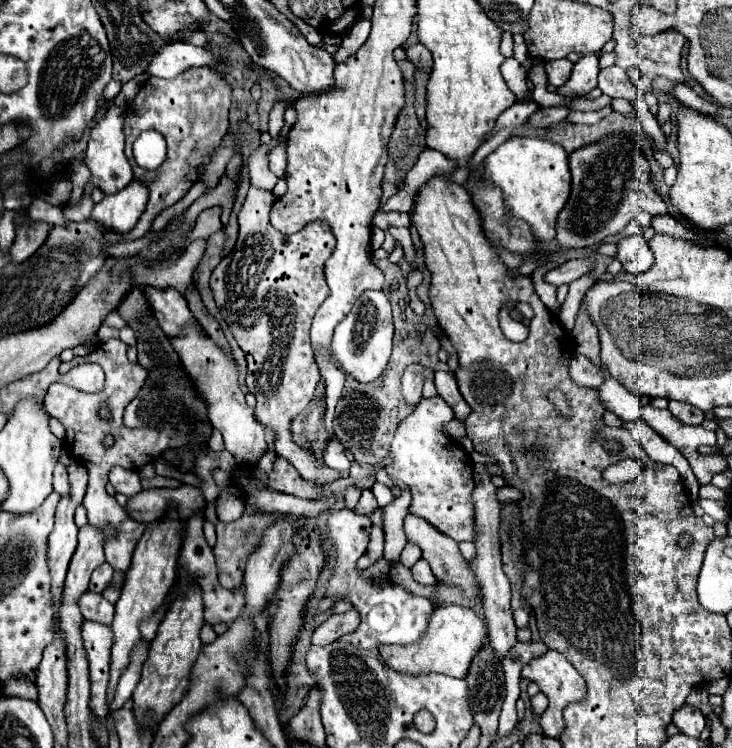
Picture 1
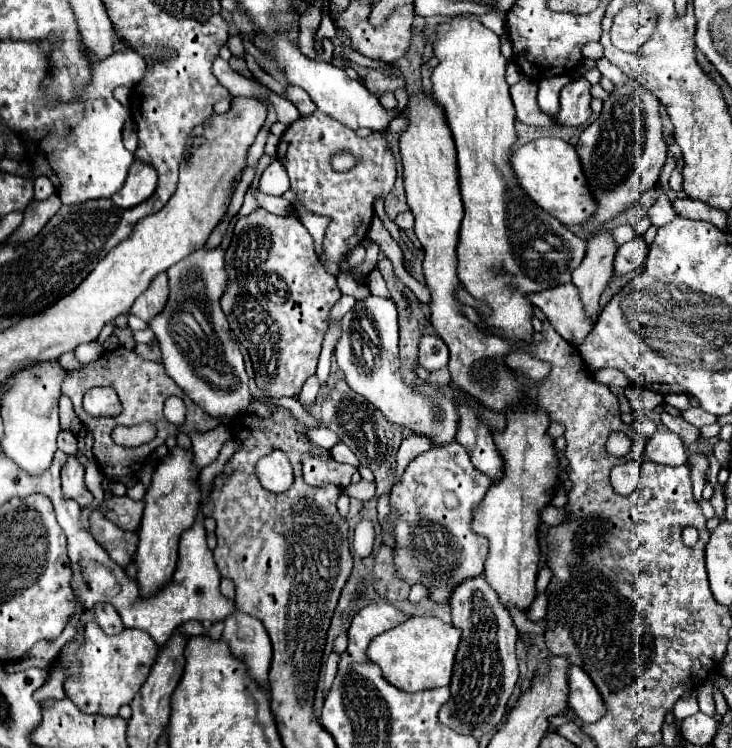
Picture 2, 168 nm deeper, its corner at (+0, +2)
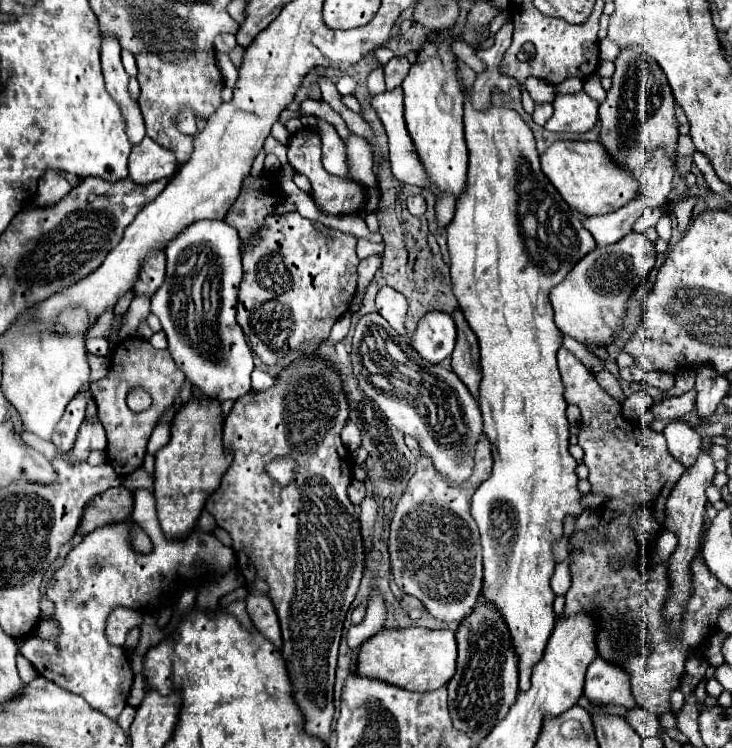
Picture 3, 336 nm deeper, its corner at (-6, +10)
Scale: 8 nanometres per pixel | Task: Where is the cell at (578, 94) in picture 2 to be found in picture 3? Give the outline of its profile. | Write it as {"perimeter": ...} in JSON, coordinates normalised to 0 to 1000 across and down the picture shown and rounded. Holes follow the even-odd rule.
{"perimeter":[[[802,123],[786,126],[761,126],[755,134],[758,150],[747,160],[745,171],[755,176],[802,176],[816,163],[816,144],[813,136]]]}

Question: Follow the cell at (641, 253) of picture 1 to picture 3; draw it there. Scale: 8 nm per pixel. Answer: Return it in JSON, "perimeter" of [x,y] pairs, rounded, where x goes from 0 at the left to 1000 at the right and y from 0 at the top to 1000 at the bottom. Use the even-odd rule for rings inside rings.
{"perimeter":[[[862,310],[840,329],[813,332],[783,356],[766,380],[753,388],[753,409],[758,414],[761,439],[796,460],[832,460],[851,428],[857,398],[881,377],[881,369],[895,353],[895,342],[892,324],[873,310]]]}

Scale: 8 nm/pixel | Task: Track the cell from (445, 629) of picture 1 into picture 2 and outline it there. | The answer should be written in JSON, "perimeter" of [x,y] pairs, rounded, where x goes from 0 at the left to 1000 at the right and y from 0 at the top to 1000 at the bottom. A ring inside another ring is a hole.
{"perimeter":[[[567,824],[540,837],[537,842],[515,850],[501,866],[501,880],[520,893],[523,906],[540,920],[553,925],[589,922],[597,917],[613,917],[627,853],[627,842],[602,832],[600,826]]]}

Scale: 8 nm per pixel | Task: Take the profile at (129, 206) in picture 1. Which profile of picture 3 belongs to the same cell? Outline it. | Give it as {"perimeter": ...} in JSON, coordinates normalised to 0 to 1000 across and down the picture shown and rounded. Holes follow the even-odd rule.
{"perimeter":[[[195,184],[182,195],[176,209],[176,241],[184,246],[206,246],[239,230],[239,209],[234,201],[217,195],[206,184]]]}

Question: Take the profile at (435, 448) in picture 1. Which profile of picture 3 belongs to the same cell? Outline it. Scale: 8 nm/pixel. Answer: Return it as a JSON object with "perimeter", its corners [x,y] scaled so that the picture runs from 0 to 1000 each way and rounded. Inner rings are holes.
{"perimeter":[[[663,580],[652,588],[649,596],[649,626],[641,642],[635,642],[630,650],[613,650],[608,644],[605,634],[597,634],[597,626],[592,618],[586,618],[581,610],[572,610],[567,634],[556,644],[556,652],[551,663],[542,668],[540,684],[537,684],[537,701],[534,701],[534,717],[531,717],[531,741],[534,741],[534,765],[548,783],[551,791],[572,799],[586,821],[602,829],[613,832],[630,832],[649,810],[649,802],[660,783],[660,754],[657,754],[657,725],[654,725],[654,709],[652,701],[641,684],[641,671],[649,658],[649,652],[657,650],[671,634],[673,612],[671,612],[671,591]]]}

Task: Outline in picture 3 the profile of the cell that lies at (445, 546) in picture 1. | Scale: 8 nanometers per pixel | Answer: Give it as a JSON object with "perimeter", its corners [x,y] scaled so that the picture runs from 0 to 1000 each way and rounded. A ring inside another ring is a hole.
{"perimeter":[[[654,797],[652,810],[624,840],[624,898],[613,909],[613,955],[619,971],[630,979],[668,979],[684,960],[709,925],[709,882],[701,866],[701,853],[690,837],[684,818],[671,810],[663,797]]]}

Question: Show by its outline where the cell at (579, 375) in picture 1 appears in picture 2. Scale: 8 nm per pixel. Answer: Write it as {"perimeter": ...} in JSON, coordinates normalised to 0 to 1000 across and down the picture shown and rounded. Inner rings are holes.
{"perimeter":[[[824,492],[824,495],[816,495],[813,497],[813,508],[837,519],[837,516],[846,516],[846,519],[857,519],[859,516],[859,508],[851,497],[846,495],[837,495],[837,492]]]}

